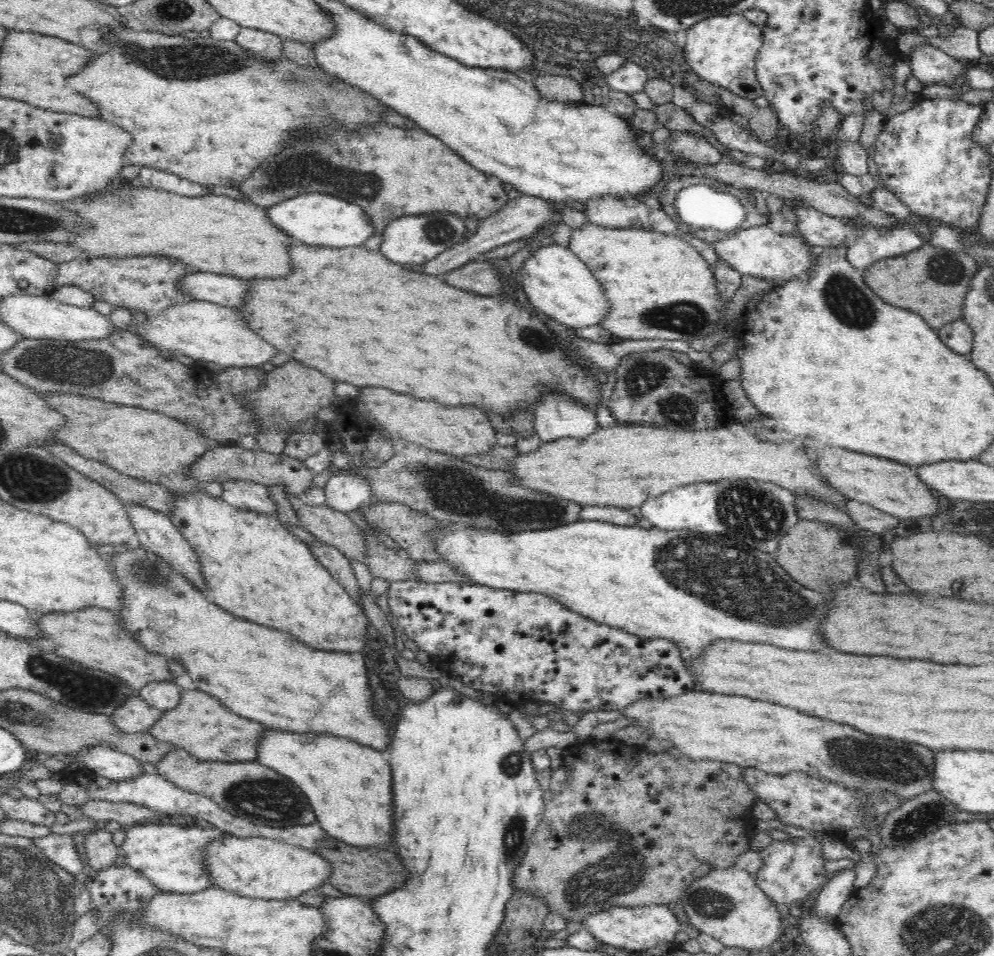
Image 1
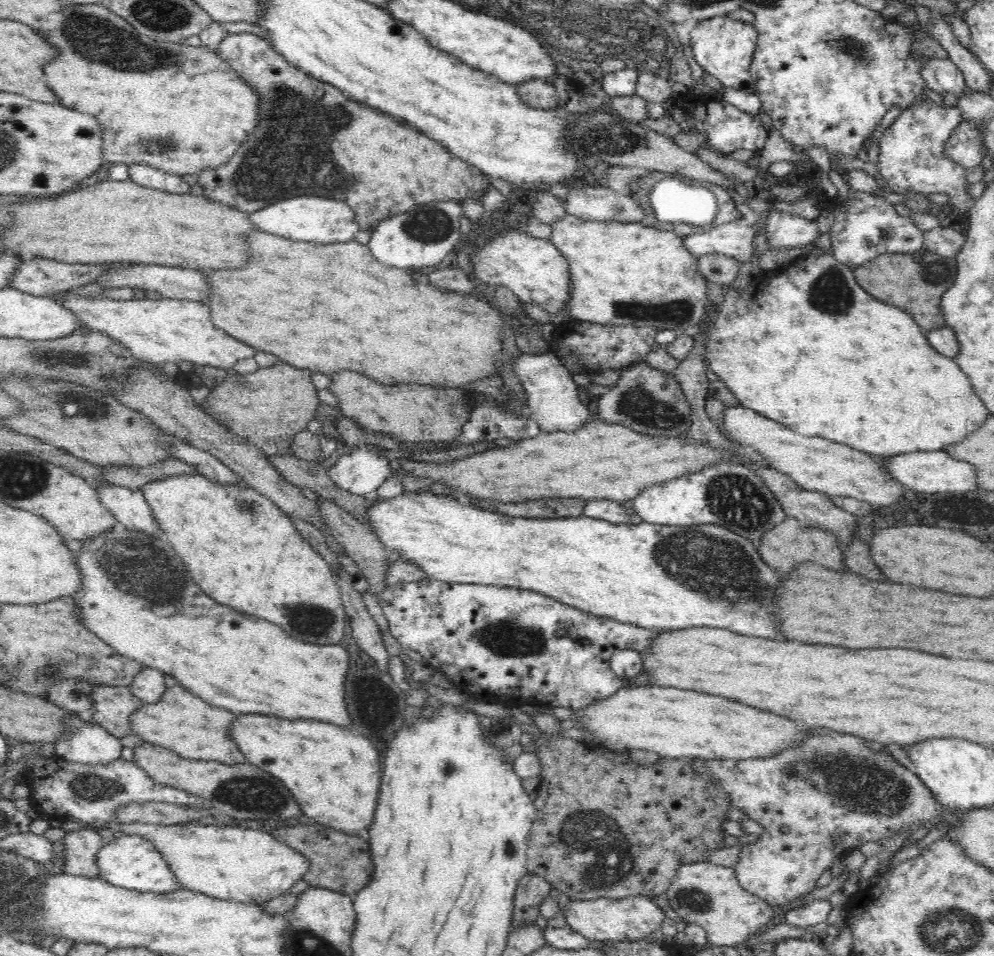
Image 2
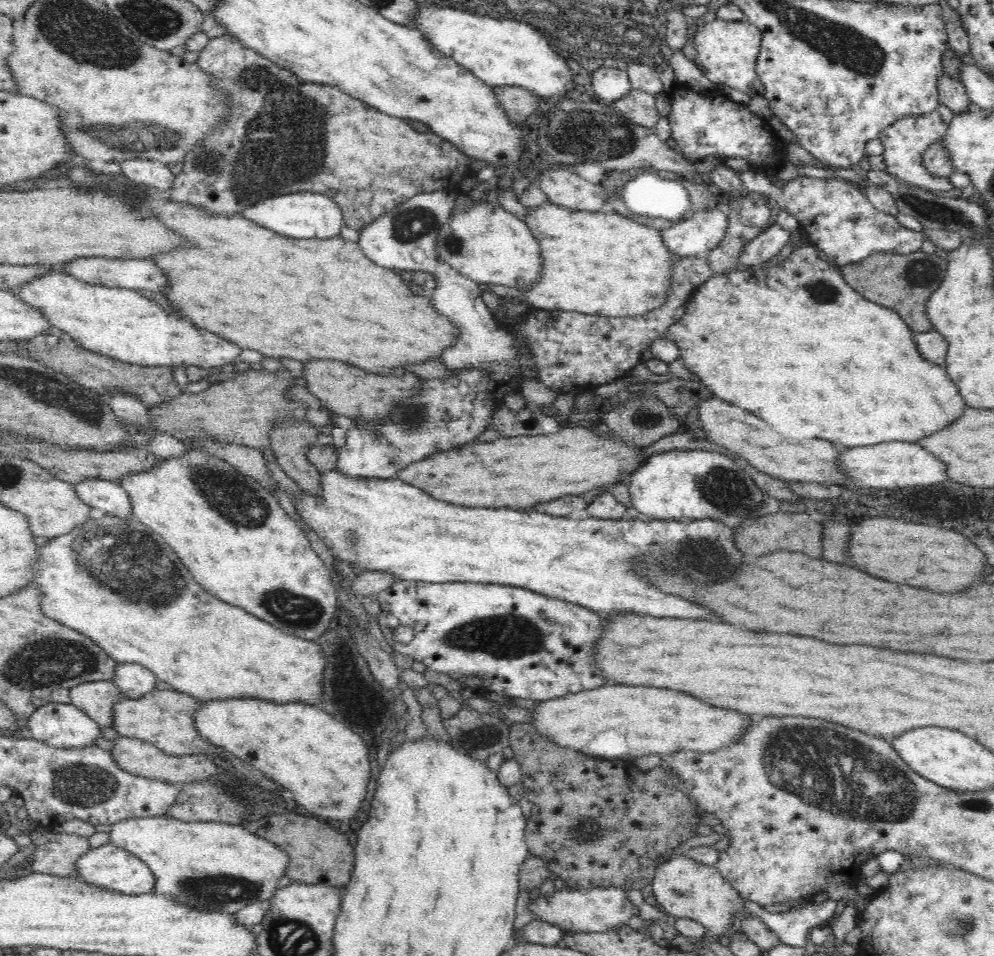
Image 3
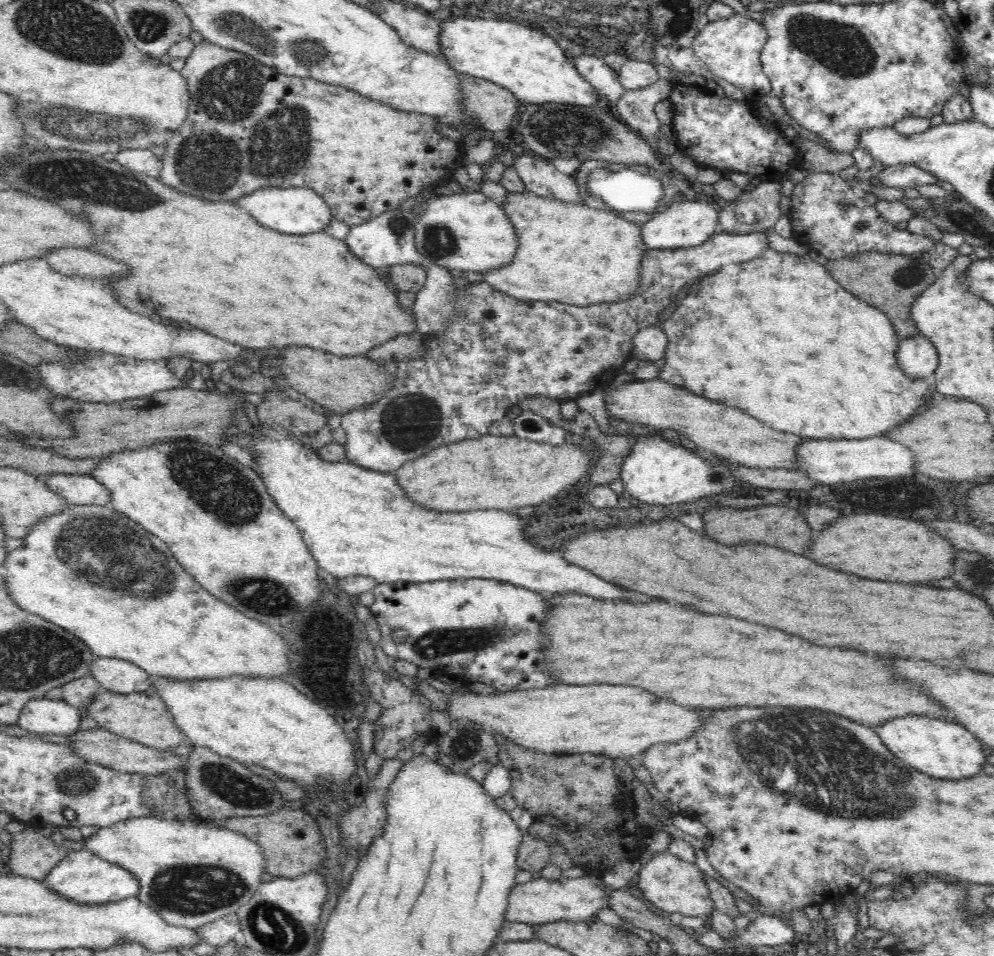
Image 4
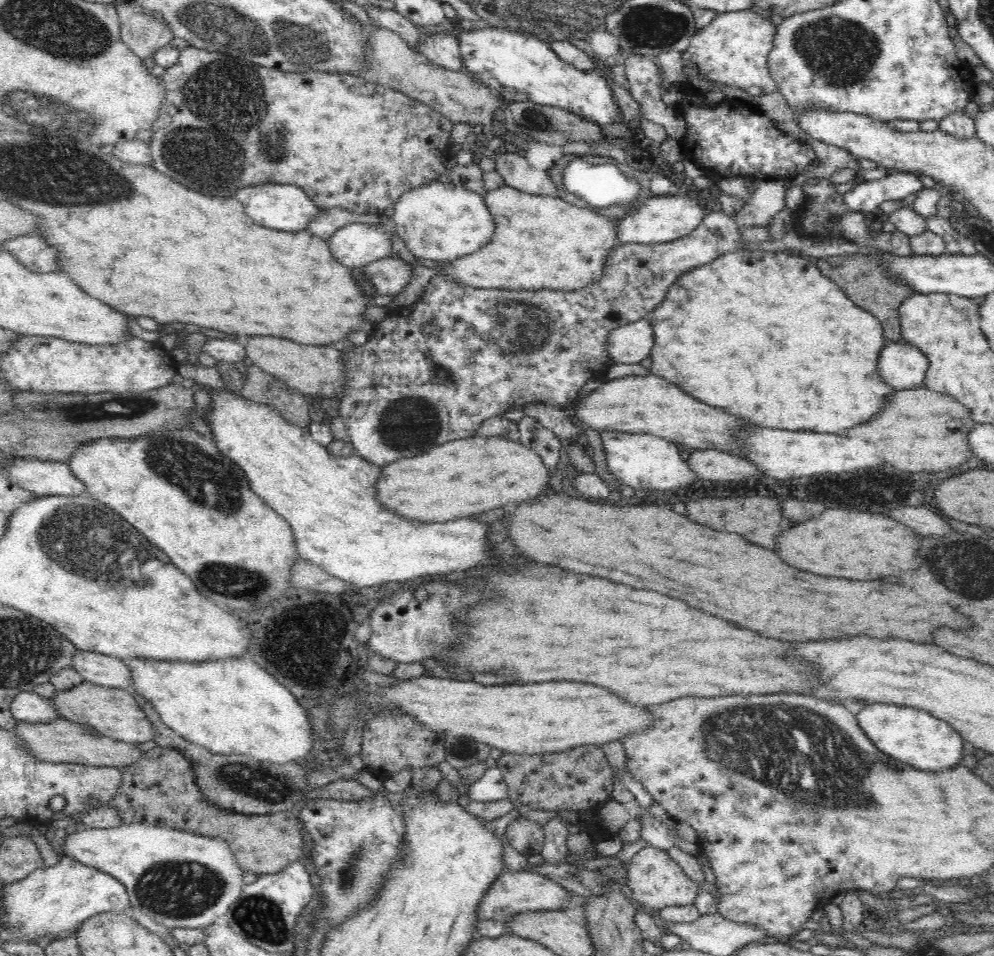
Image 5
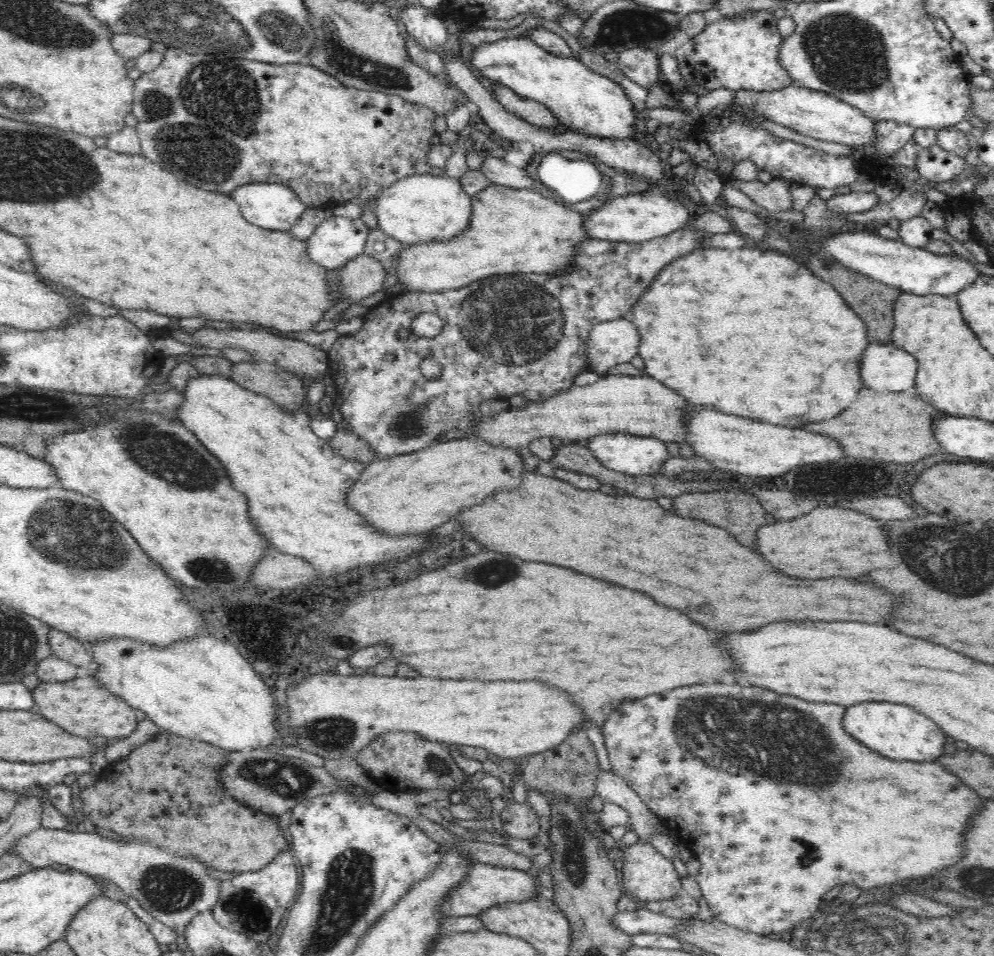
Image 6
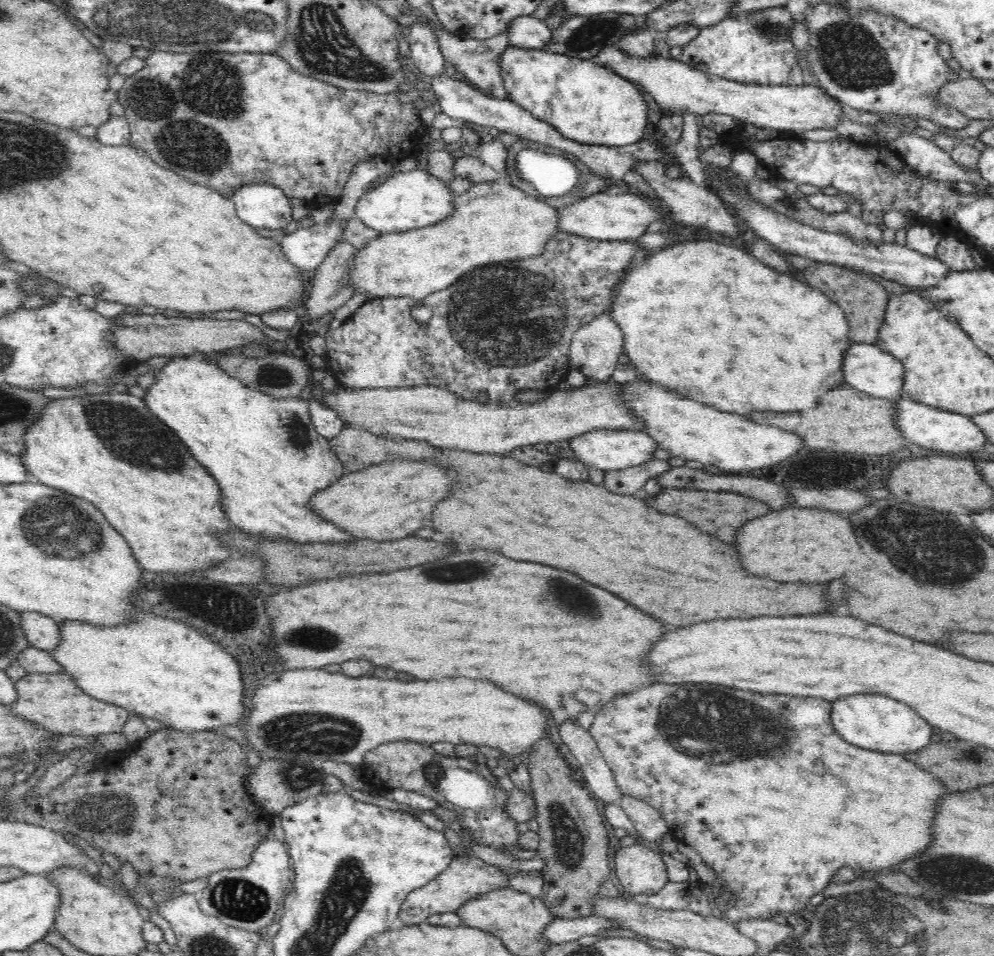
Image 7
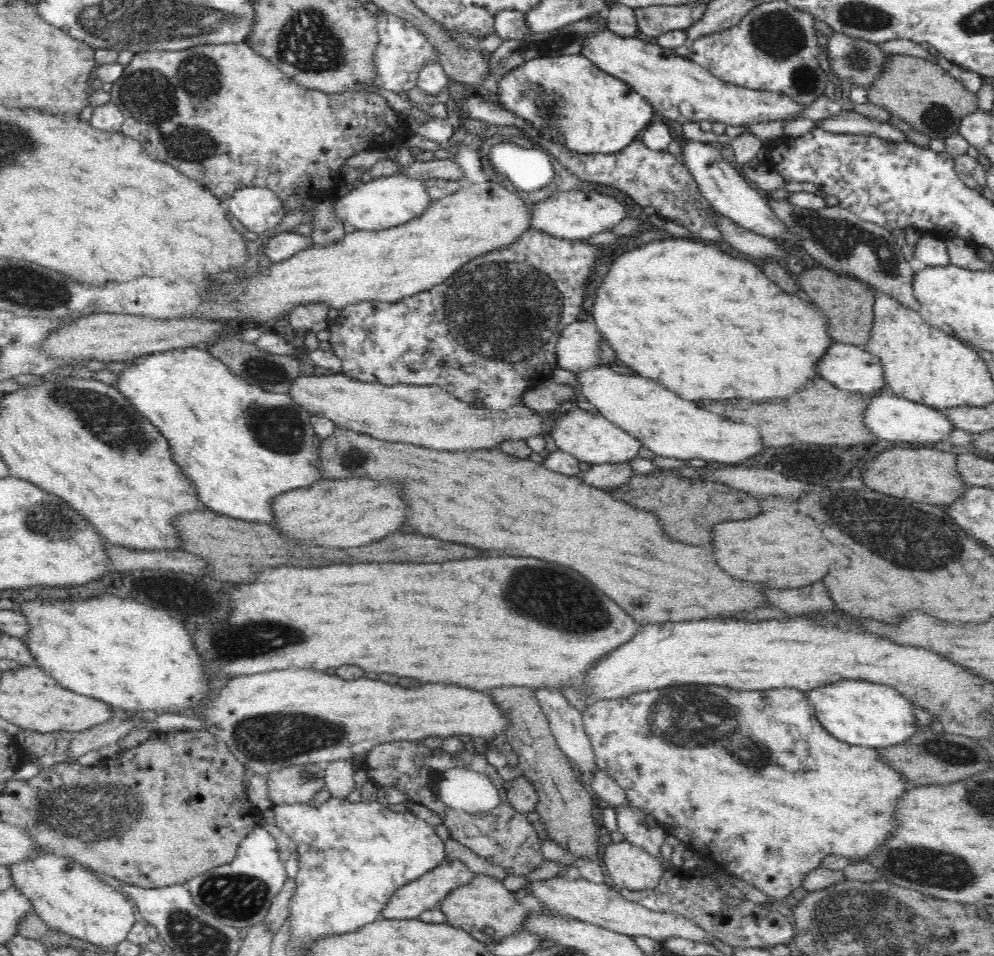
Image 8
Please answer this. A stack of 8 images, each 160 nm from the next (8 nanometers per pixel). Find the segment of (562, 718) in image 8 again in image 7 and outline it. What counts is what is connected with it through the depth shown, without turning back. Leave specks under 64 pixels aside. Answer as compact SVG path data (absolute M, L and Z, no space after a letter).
M566 718L566 720L558 722L554 726L554 729L559 743L575 764L584 785L588 787L596 800L599 801L599 804L606 805L616 803L616 800L620 800L622 792L620 792L616 781L614 781L614 773L610 771L610 767L605 761L602 751L588 730L584 729L574 718Z

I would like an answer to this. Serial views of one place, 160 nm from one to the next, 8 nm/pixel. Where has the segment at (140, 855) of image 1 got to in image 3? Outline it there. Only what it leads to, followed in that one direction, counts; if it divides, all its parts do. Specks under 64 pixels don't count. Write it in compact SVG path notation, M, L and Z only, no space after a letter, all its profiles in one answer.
M112 842L91 848L86 854L82 854L78 860L78 874L75 876L80 876L100 887L110 887L112 890L133 895L154 893L156 886L156 873L150 869L150 865L132 851Z

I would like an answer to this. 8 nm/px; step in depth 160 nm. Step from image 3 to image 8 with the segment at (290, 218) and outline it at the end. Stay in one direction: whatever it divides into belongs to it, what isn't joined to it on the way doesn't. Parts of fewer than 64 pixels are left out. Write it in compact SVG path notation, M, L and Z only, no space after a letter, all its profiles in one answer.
M244 187L234 192L225 205L246 230L259 236L279 225L285 215L278 195L266 188Z

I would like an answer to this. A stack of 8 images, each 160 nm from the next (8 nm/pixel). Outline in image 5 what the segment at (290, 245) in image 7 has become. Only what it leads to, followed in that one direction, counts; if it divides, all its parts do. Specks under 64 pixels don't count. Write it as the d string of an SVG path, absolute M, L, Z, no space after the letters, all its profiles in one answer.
M392 219L378 225L354 222L335 230L326 243L336 261L358 269L388 257L392 250L390 234L394 233Z

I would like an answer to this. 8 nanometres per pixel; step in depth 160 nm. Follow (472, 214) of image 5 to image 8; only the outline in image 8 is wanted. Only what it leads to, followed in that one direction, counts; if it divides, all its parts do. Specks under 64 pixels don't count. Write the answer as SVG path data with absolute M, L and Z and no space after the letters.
M393 174L377 179L364 179L363 183L348 194L338 197L333 204L334 213L344 224L358 230L384 230L406 224L420 216L430 204L430 197L421 180L406 175Z

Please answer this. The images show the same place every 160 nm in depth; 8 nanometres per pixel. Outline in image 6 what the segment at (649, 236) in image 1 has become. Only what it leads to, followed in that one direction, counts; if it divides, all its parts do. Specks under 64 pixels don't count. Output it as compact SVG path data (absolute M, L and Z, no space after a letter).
M490 184L471 196L470 207L470 225L462 234L446 241L402 245L393 259L385 263L388 272L392 262L396 262L396 284L402 290L454 290L494 274L552 274L570 264L572 246L587 237L582 227L585 222L583 212L568 210L533 189Z

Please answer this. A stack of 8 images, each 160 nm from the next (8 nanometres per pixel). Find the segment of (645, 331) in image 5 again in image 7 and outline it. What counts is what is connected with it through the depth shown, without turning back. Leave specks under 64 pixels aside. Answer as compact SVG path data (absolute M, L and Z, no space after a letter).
M608 312L596 316L588 324L574 332L570 348L568 348L568 366L570 369L576 369L586 376L586 379L596 379L600 383L606 383L611 380L614 368L618 366L620 354L625 354L622 348L622 331L614 319L610 319Z

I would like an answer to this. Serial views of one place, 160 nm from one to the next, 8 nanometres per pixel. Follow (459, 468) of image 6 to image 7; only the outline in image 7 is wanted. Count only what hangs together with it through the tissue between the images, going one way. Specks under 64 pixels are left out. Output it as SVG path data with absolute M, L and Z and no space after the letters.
M394 460L338 478L330 486L314 492L308 507L323 522L334 524L356 538L370 538L380 542L398 540L414 534L418 528L432 526L432 506L450 492L450 486L450 476L436 466Z

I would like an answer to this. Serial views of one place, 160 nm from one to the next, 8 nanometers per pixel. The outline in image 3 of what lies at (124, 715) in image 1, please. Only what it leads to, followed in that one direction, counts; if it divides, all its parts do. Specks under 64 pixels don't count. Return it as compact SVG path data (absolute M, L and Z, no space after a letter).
M98 680L70 688L71 704L85 712L102 728L114 727L114 704L125 698L113 681Z

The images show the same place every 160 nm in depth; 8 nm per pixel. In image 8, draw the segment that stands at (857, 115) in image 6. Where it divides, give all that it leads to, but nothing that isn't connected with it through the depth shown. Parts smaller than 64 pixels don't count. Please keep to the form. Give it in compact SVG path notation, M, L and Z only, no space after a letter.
M596 28L588 32L584 40L581 56L628 84L652 105L657 118L666 121L682 124L711 121L748 128L751 124L769 120L790 120L805 108L780 93L746 89L723 82L702 66L676 55L674 49L646 44L634 36L620 36L608 28Z

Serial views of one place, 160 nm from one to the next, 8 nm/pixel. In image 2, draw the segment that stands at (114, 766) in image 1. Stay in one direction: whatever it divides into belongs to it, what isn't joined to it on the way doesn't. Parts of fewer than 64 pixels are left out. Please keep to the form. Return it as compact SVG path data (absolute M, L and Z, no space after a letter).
M82 717L66 720L66 736L54 744L56 754L76 764L108 766L122 758L122 743L99 723L93 724Z

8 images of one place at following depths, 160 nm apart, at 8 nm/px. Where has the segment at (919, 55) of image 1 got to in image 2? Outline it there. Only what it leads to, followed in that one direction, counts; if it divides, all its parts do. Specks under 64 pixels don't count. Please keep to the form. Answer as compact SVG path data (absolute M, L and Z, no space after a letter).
M932 58L926 60L920 75L926 83L926 88L942 94L952 94L956 98L964 95L963 90L966 88L965 75L961 68L952 60L942 60L942 58Z

